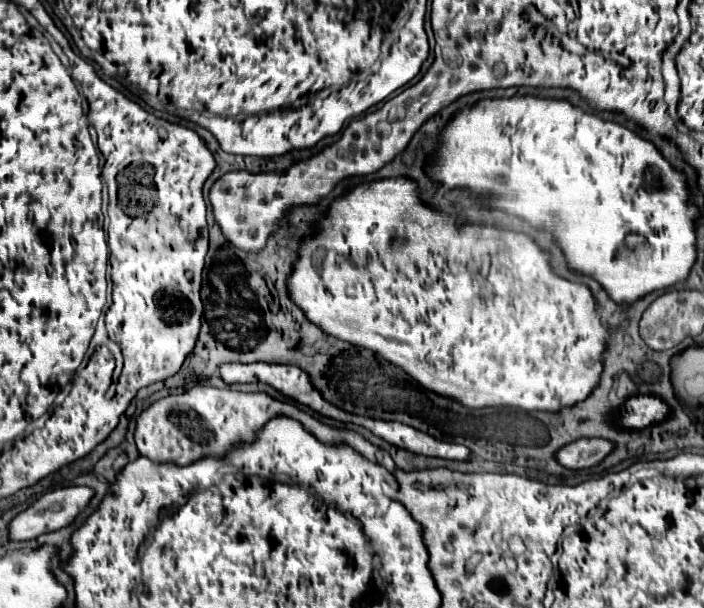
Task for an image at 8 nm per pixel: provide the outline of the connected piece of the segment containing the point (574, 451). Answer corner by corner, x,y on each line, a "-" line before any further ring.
584,437
564,445
560,451
556,451
554,459
566,469
588,469
600,463
612,449
614,449
614,443
606,439

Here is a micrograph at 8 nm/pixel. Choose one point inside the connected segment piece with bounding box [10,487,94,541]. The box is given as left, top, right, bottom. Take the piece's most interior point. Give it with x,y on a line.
57,509

